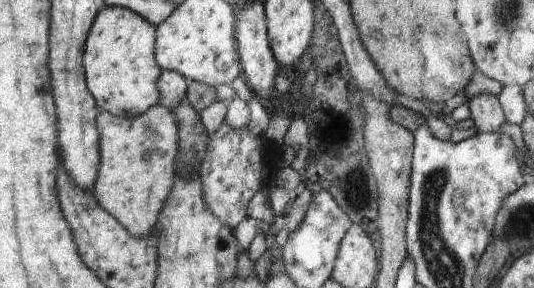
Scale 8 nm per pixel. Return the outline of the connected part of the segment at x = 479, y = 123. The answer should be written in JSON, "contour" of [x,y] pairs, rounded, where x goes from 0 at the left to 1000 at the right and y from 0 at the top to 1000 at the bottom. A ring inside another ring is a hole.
{"contour":[[[897,323],[875,354],[880,406],[897,458],[925,458],[946,427],[936,351],[923,326]]]}

